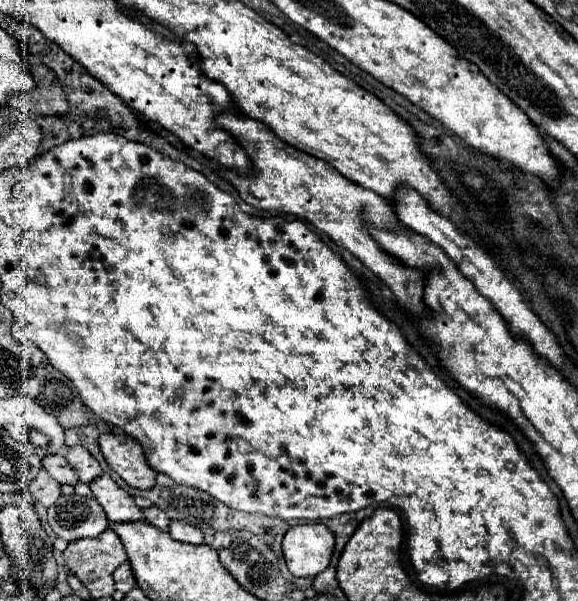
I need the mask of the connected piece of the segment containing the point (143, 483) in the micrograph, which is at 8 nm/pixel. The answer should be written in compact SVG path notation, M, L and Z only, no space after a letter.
M106 433L100 435L100 449L106 463L136 489L152 489L156 483L156 473L148 467L142 445L128 437L126 433Z

